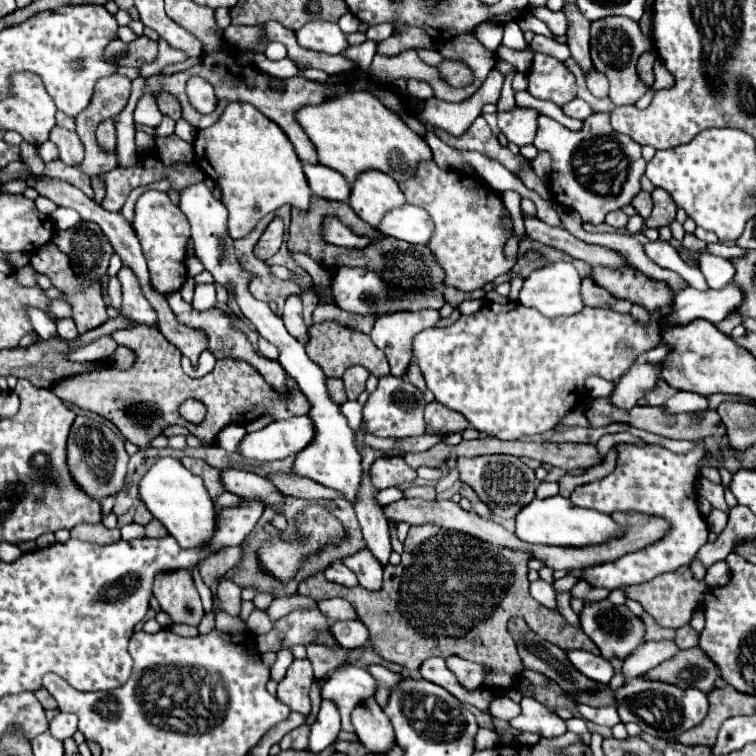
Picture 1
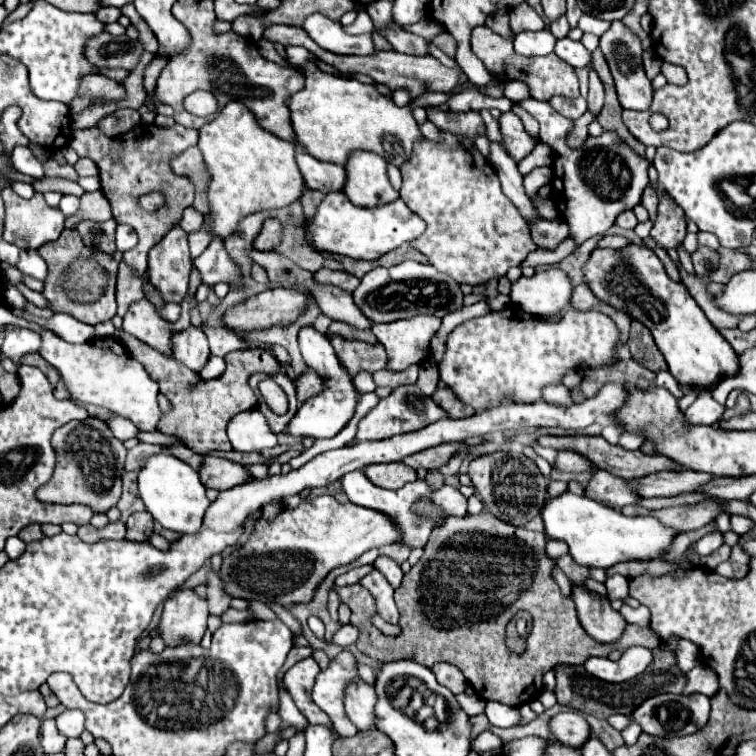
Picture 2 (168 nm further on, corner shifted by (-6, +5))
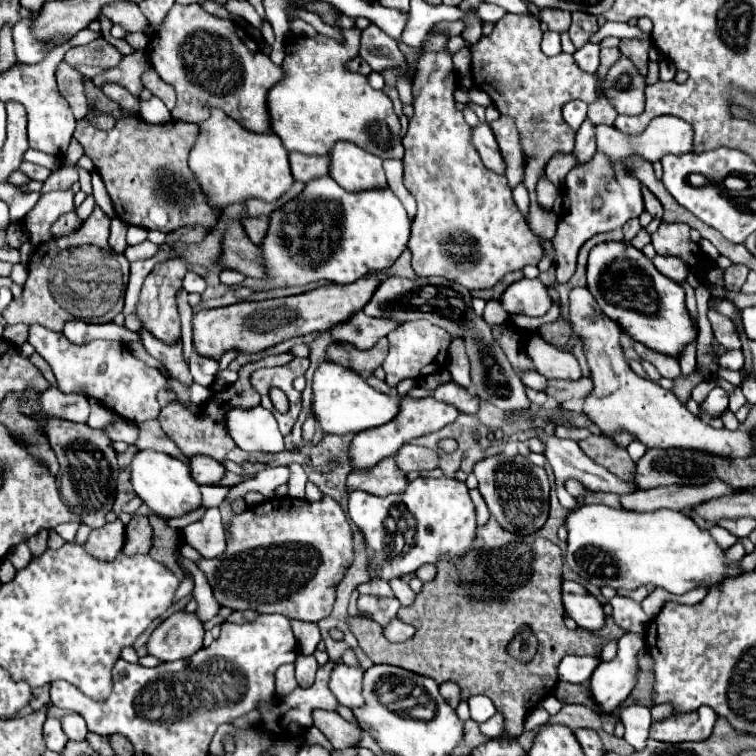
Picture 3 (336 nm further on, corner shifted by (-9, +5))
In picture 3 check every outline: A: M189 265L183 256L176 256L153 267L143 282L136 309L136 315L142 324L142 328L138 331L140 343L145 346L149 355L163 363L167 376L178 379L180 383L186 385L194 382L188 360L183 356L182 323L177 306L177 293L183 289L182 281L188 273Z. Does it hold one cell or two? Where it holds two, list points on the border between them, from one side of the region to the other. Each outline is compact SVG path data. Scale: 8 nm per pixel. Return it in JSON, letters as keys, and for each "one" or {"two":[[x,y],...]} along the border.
{"A":{"two":[[141,328],[144,328],[166,343],[172,343],[177,338],[180,338]]}}

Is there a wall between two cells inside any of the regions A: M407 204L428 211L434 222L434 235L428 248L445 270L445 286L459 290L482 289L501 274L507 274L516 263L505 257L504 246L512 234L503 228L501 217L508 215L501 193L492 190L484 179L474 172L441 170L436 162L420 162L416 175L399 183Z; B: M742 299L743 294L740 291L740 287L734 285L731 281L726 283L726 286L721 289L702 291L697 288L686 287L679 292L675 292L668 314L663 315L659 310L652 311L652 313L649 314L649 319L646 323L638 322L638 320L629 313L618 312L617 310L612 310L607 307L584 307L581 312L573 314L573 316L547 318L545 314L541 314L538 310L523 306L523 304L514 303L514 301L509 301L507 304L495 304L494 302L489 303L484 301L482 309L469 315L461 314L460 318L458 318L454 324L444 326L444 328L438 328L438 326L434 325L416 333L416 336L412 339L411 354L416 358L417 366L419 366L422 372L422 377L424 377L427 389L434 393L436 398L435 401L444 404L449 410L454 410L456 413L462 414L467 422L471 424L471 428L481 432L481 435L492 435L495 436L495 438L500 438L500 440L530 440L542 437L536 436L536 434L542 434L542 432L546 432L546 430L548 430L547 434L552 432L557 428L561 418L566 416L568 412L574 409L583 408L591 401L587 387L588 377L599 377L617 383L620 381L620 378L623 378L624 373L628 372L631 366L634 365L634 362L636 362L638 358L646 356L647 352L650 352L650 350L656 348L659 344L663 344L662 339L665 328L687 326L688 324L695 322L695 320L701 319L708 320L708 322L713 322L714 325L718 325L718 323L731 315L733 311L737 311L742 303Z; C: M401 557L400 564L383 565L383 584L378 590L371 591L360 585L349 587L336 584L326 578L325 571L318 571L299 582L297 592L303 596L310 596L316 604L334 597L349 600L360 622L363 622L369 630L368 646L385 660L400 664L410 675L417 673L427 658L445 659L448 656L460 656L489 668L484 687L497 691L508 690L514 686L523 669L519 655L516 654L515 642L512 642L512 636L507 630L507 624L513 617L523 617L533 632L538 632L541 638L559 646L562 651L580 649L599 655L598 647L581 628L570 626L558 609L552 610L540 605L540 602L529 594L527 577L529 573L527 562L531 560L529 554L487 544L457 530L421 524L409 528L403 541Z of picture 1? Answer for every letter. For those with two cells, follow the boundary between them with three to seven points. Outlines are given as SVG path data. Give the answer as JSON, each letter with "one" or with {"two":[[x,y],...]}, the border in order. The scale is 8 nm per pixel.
{"A":"one","B":"one","C":"one"}

